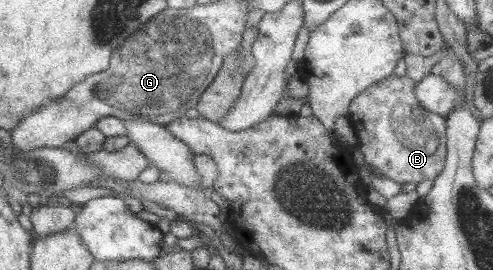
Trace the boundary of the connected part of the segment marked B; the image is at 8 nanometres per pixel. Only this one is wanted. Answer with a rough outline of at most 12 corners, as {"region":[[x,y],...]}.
{"region":[[413,79],[368,85],[346,115],[363,162],[399,184],[432,180],[446,119]]}

